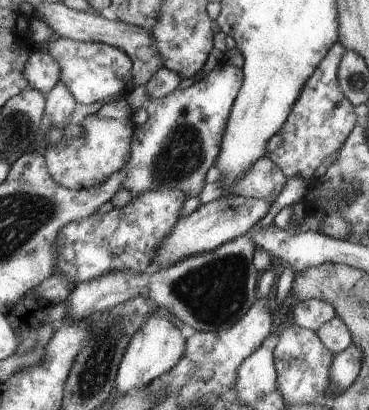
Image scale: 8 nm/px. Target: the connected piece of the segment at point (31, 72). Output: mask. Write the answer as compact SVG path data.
M40 49L32 53L26 61L24 75L30 83L30 88L48 94L60 82L60 67L54 61L54 57L48 55L48 51Z

